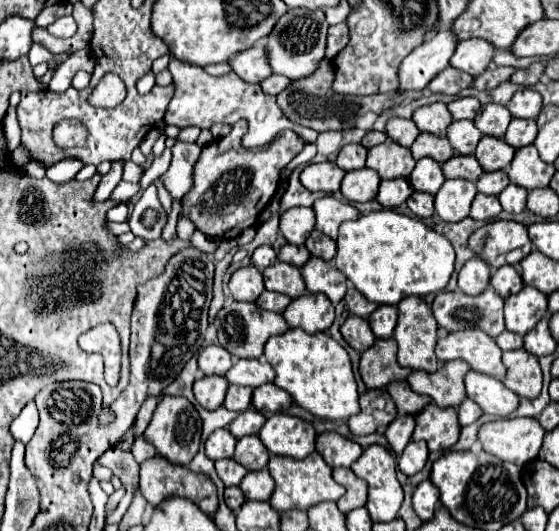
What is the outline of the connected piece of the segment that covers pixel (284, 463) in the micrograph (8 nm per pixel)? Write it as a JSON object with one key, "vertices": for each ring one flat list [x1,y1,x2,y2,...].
{"vertices":[[310,453,306,459,292,459,292,457,280,457,280,455,270,455,268,461,268,471,272,479,276,481,276,489,270,497,270,505,282,513,288,509,302,509,306,511,308,507,322,503,322,501,338,501,344,495,344,487,338,485,332,479,332,469,324,463,320,453]]}

